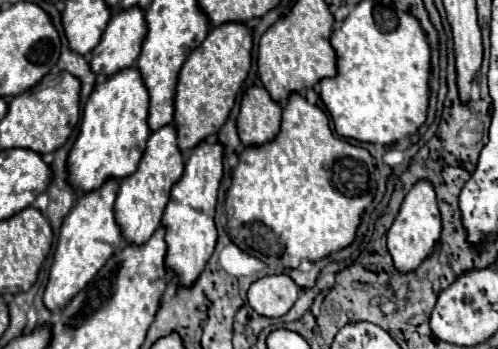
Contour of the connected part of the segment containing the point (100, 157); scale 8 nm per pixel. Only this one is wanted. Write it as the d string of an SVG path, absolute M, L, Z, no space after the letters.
M137 66L125 68L105 78L105 82L99 82L85 104L81 130L69 154L69 182L75 188L91 192L107 178L125 178L133 174L151 134L147 118L149 92Z

